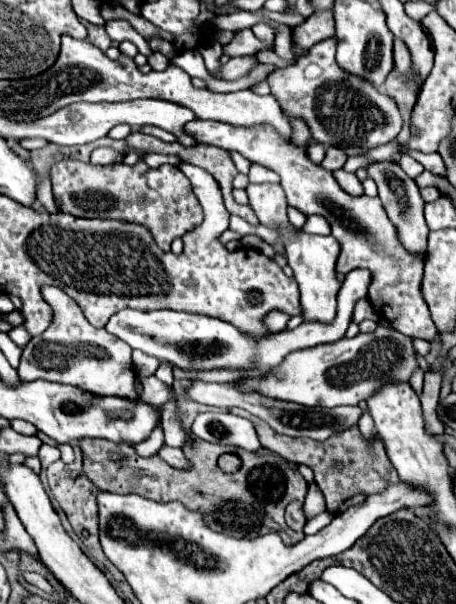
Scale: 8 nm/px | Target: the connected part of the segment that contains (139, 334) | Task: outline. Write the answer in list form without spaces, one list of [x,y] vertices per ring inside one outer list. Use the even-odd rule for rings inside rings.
[[[354,269],[346,273],[340,293],[338,293],[338,315],[332,325],[320,323],[302,323],[292,331],[278,331],[264,335],[262,339],[250,339],[242,335],[232,323],[222,319],[210,319],[210,315],[194,315],[188,311],[136,311],[136,309],[122,309],[110,317],[106,323],[106,331],[120,337],[132,349],[140,349],[146,355],[152,355],[160,361],[172,363],[184,371],[210,371],[210,369],[238,369],[238,367],[276,367],[282,359],[296,349],[314,347],[320,343],[332,343],[344,337],[348,323],[352,319],[354,303],[360,297],[366,297],[370,285],[370,273],[366,269]]]

